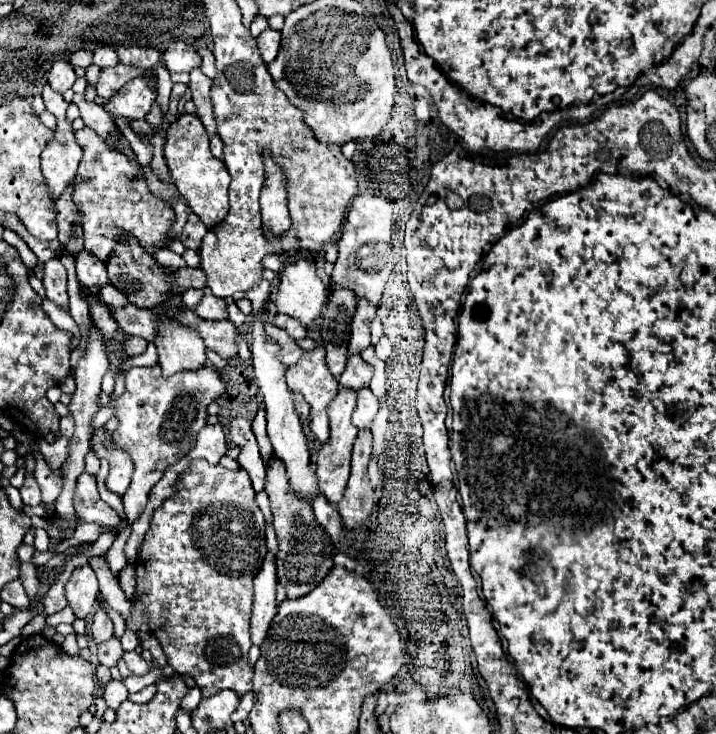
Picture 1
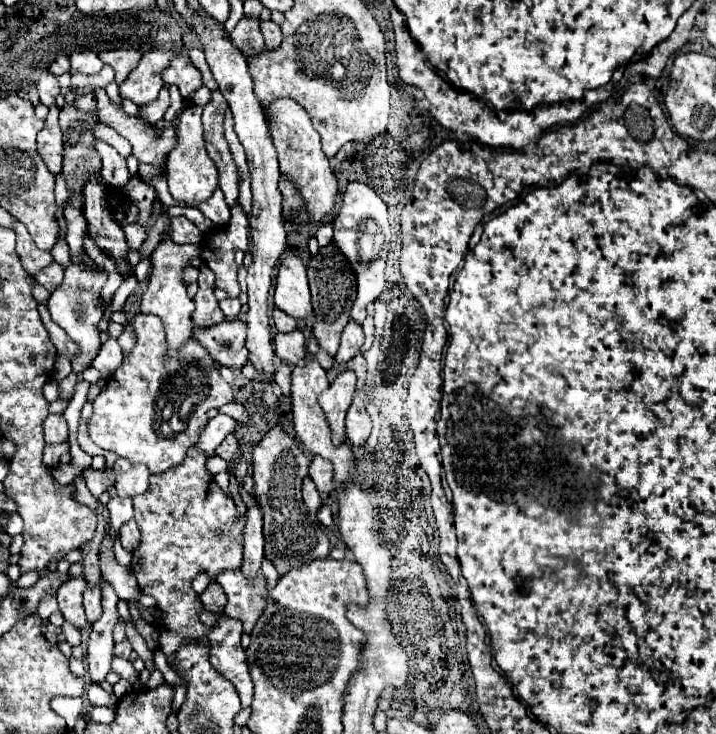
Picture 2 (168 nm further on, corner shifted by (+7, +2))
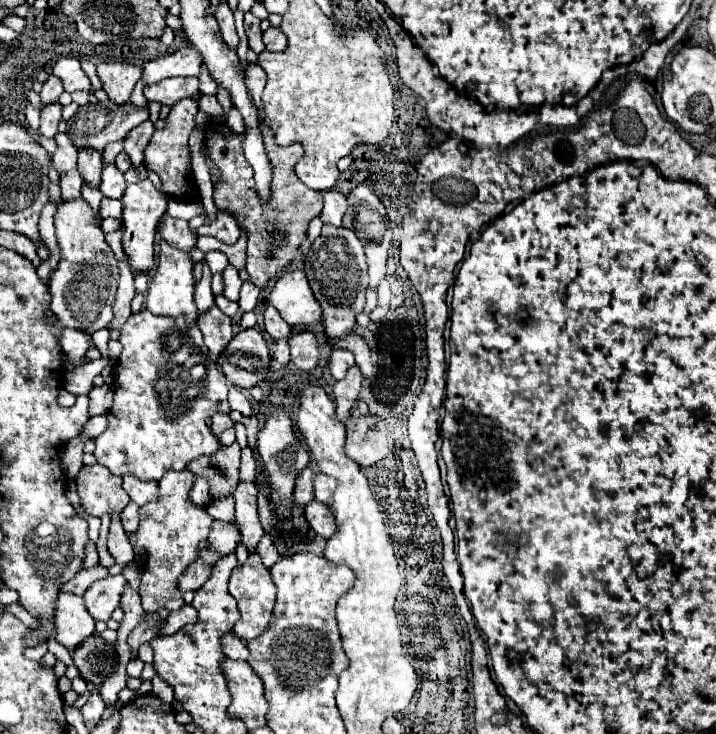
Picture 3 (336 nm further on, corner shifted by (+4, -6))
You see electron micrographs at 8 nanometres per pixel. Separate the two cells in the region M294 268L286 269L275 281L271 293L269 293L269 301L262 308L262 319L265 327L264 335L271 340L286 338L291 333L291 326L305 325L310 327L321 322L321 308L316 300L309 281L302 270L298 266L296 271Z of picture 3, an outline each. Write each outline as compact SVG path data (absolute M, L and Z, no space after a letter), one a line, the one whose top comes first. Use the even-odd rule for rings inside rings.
M302 267L293 269L286 269L275 281L268 304L276 308L288 325L310 327L321 322L321 308Z
M266 304L262 308L262 319L265 327L264 335L271 340L286 338L291 333L291 326L282 319L282 316L276 308L270 304Z

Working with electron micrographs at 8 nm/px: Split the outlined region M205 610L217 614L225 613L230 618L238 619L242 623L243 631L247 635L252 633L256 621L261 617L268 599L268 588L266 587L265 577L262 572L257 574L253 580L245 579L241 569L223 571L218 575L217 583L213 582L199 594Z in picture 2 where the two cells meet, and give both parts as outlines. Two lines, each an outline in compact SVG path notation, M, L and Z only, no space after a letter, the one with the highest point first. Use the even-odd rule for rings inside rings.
M241 569L223 571L217 578L227 597L222 613L242 623L247 635L252 633L256 621L261 617L268 599L268 588L262 572L253 580L245 579Z
M213 582L205 588L205 591L199 594L205 610L217 614L217 612L222 612L227 604L227 597L221 585Z

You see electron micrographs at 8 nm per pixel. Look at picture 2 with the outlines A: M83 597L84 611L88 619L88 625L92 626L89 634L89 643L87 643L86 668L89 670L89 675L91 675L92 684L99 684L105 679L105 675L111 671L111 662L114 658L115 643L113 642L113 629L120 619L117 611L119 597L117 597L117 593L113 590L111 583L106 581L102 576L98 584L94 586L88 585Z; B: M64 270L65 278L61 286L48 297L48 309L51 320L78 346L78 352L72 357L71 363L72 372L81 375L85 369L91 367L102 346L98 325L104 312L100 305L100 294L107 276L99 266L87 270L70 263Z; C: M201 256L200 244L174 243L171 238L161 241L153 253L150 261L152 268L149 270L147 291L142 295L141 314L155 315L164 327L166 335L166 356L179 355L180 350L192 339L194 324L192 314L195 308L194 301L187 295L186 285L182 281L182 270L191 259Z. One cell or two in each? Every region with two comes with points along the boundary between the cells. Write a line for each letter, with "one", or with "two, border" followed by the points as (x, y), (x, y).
A: two, border (98, 584), (101, 592), (101, 614), (92, 623), (92, 626)
B: one
C: one

